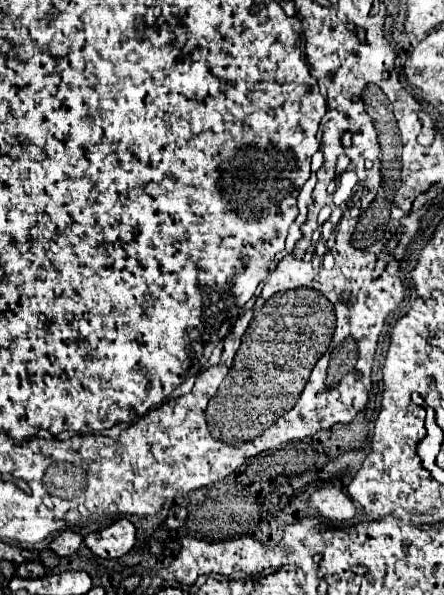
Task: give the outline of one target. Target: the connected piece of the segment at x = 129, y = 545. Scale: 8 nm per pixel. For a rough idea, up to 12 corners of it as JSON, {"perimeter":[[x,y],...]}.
{"perimeter":[[127,519],[87,535],[87,547],[103,559],[117,559],[135,545]]}

